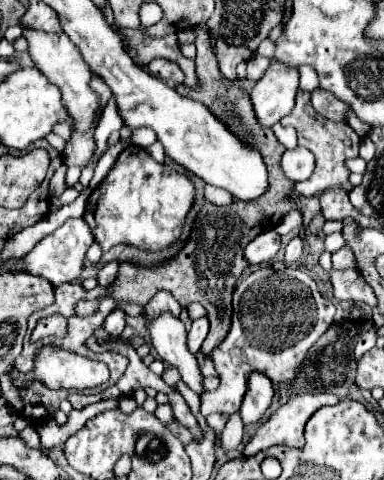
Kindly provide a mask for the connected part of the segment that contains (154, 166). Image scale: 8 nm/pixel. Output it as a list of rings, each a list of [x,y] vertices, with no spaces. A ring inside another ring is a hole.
[[[128,146],[108,172],[108,176],[100,182],[100,186],[90,194],[88,206],[84,212],[84,220],[90,226],[94,240],[100,244],[102,252],[108,252],[116,244],[132,244],[144,250],[162,250],[170,246],[182,230],[184,218],[194,200],[194,184],[180,172],[170,166],[162,166],[152,160],[152,156],[144,148]]]

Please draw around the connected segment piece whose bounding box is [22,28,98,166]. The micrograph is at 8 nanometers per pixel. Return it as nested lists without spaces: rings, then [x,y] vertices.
[[[22,28],[22,36],[28,40],[28,52],[34,60],[34,66],[62,90],[62,100],[66,104],[68,114],[74,118],[76,134],[72,134],[70,142],[66,142],[64,164],[66,166],[84,166],[94,152],[94,116],[98,110],[98,96],[88,88],[88,80],[92,78],[88,66],[84,64],[76,46],[68,40],[66,34],[44,34],[42,30]]]

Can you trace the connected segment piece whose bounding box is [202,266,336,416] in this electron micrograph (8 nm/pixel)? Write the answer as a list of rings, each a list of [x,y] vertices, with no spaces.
[[[264,266],[256,272],[252,272],[250,276],[246,276],[234,290],[232,308],[234,308],[232,326],[230,326],[226,338],[210,354],[210,360],[216,368],[216,372],[220,374],[220,386],[216,392],[202,396],[202,414],[204,416],[208,416],[210,412],[240,410],[244,394],[248,390],[248,374],[252,374],[252,370],[260,370],[276,386],[290,386],[294,382],[294,378],[300,376],[310,348],[332,326],[334,314],[336,314],[336,306],[320,294],[316,282],[304,270],[292,268],[292,266],[282,268],[278,272],[272,266]]]

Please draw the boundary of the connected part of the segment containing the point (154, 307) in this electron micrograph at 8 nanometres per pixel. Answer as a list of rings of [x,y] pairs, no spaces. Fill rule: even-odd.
[[[160,290],[160,292],[156,292],[156,296],[144,306],[144,314],[146,314],[146,318],[154,318],[156,314],[164,314],[164,312],[170,312],[170,314],[180,316],[182,306],[176,302],[176,298],[174,298],[170,292]]]

